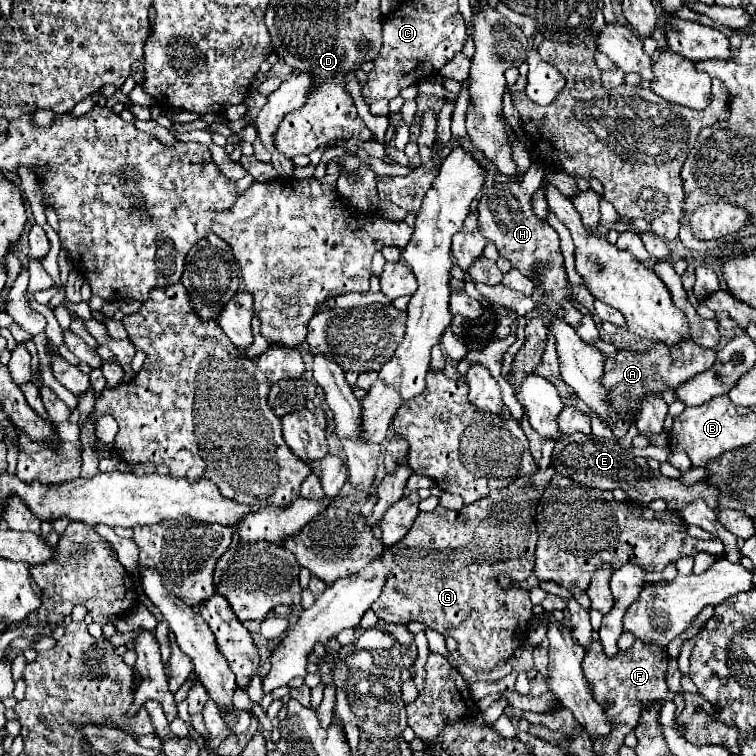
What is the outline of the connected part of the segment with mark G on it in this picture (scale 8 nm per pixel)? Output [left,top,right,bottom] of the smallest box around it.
[373,414,555,672]

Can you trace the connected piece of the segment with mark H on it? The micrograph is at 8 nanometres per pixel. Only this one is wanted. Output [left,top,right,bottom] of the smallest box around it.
[479,166,567,292]

